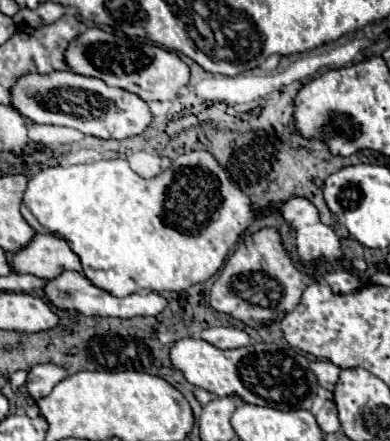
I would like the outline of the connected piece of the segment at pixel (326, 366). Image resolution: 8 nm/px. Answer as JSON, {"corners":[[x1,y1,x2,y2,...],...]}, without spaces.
{"corners":[[318,360,318,362,312,362,312,370,316,372,318,376,318,384,330,392,336,390,336,384,338,384,338,374,340,374,340,368,334,366,332,362,328,360]]}

